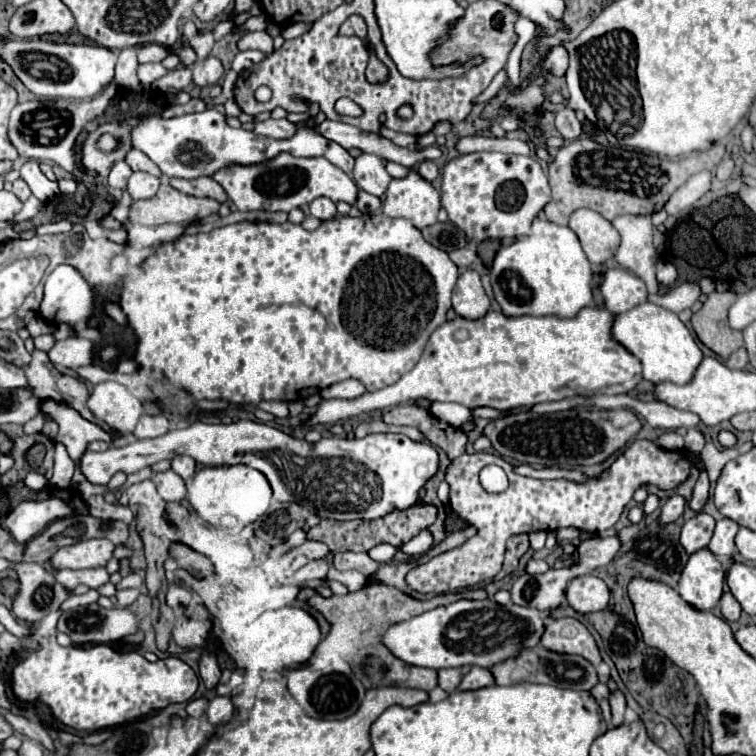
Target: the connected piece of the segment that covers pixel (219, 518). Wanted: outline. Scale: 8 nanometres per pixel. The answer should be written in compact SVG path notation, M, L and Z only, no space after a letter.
M219 466L201 468L189 484L187 500L191 508L207 522L225 528L243 528L267 514L271 504L271 486L267 478L249 466Z

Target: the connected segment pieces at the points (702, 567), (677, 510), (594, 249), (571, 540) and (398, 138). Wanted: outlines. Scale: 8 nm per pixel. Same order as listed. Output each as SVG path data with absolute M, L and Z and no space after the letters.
M703 548L703 550L691 554L691 558L681 574L677 592L693 608L709 612L721 600L723 578L725 578L725 574L723 574L719 560L707 548Z
M673 496L669 498L663 506L661 506L661 514L659 514L659 524L671 524L675 522L681 514L683 514L683 508L685 508L685 498L681 496Z
M581 208L569 218L569 228L577 234L581 248L591 264L603 264L613 258L619 246L619 234L599 212Z
M561 528L561 530L557 530L557 540L561 544L579 544L579 530L575 530L575 528Z
M381 126L380 135L385 136L385 138L389 138L391 142L395 142L397 146L409 146L411 142L417 142L417 138L415 136L411 136L411 134L403 134L403 132L391 132L391 130L387 130L384 126Z

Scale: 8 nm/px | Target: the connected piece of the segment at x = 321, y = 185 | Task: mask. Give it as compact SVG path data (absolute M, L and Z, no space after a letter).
M287 152L271 158L269 162L261 164L229 164L215 172L213 180L221 184L227 192L229 200L237 206L237 210L283 210L289 212L293 208L301 208L319 196L327 196L333 202L349 202L355 204L357 200L357 184L337 166L333 166L325 158L297 158Z

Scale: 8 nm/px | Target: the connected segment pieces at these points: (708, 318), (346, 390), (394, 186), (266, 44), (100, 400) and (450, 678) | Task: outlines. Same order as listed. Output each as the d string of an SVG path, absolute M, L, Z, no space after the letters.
M713 292L707 296L703 308L691 318L697 338L721 360L727 360L733 350L743 346L741 332L729 328L727 324L727 310L735 298L737 296L733 292Z
M343 380L321 392L321 398L357 398L365 392L365 386L359 380Z
M415 168L405 178L393 178L387 194L383 212L393 218L407 218L419 230L437 222L441 208L439 190L431 186Z
M261 30L261 32L247 32L239 38L237 42L237 48L239 50L261 50L265 54L273 52L273 38Z
M117 382L97 384L87 398L87 408L95 418L121 434L131 434L143 414L141 402Z
M443 668L439 670L439 686L445 690L445 692L455 692L461 678L465 676L467 668Z

